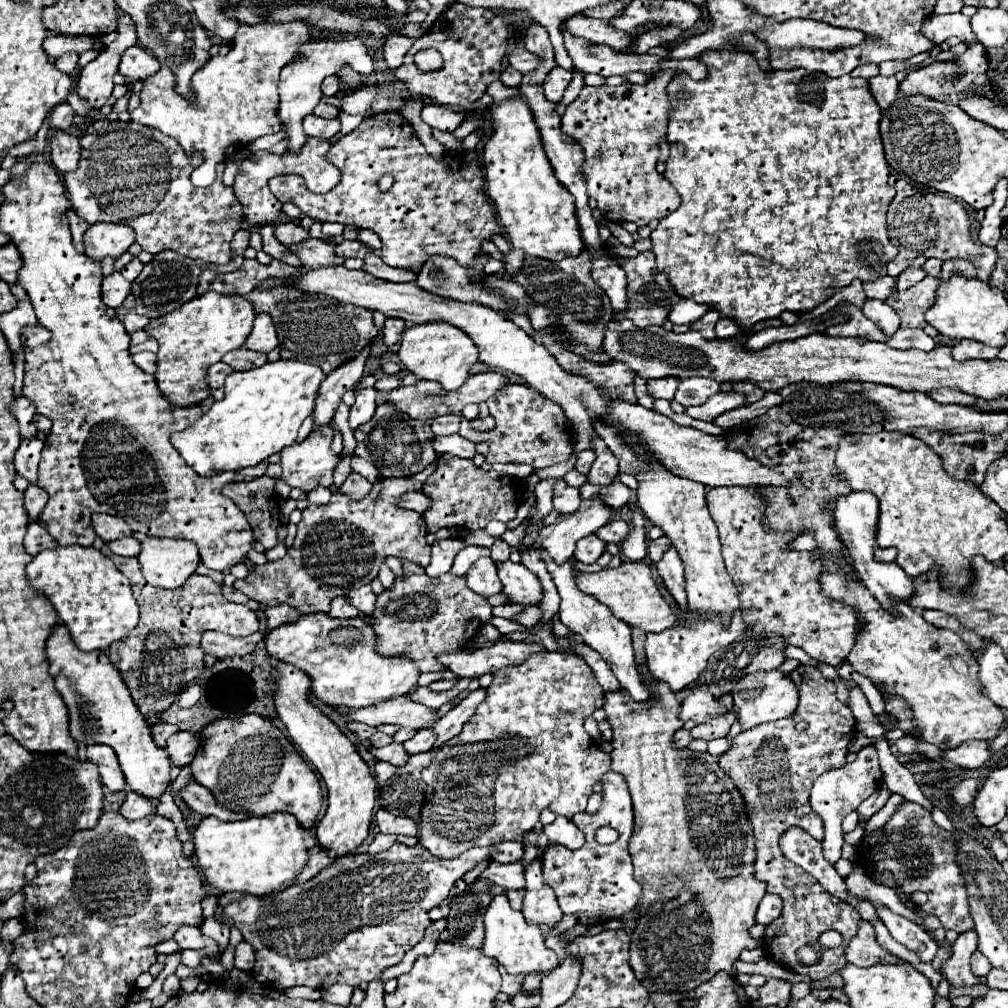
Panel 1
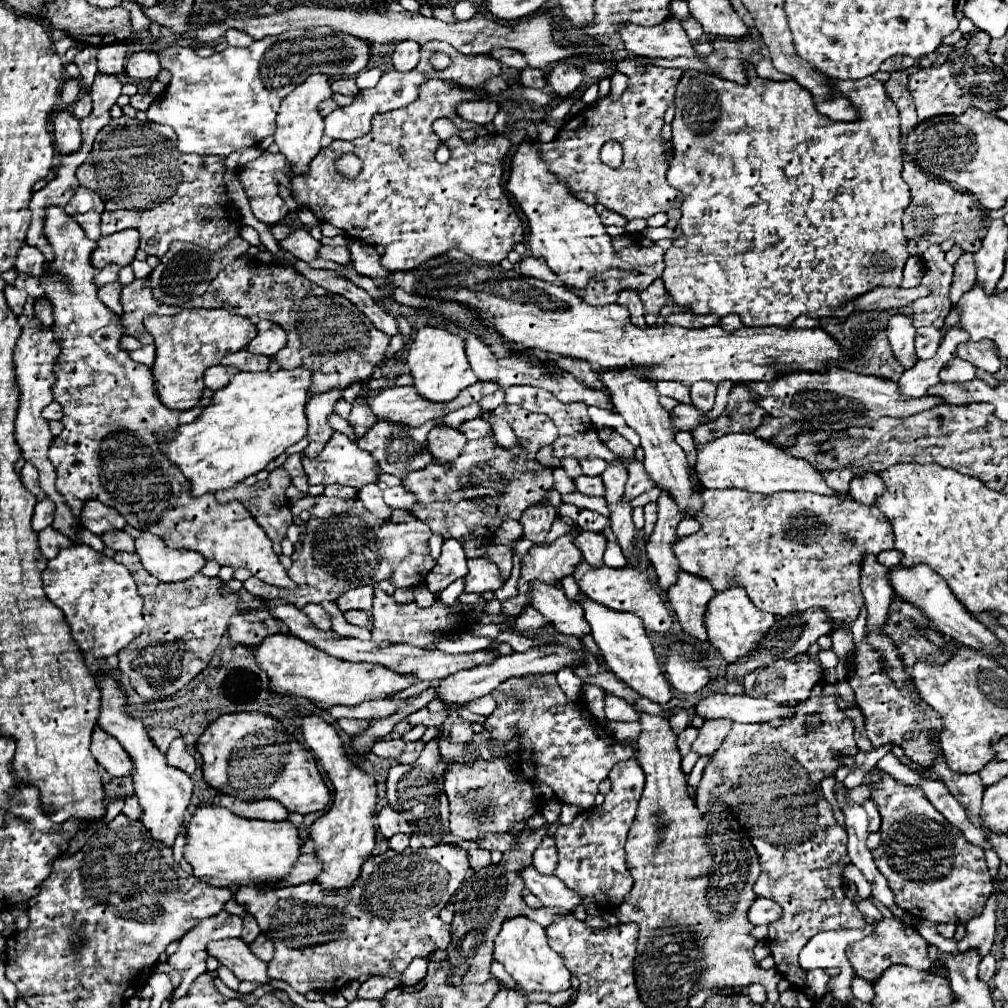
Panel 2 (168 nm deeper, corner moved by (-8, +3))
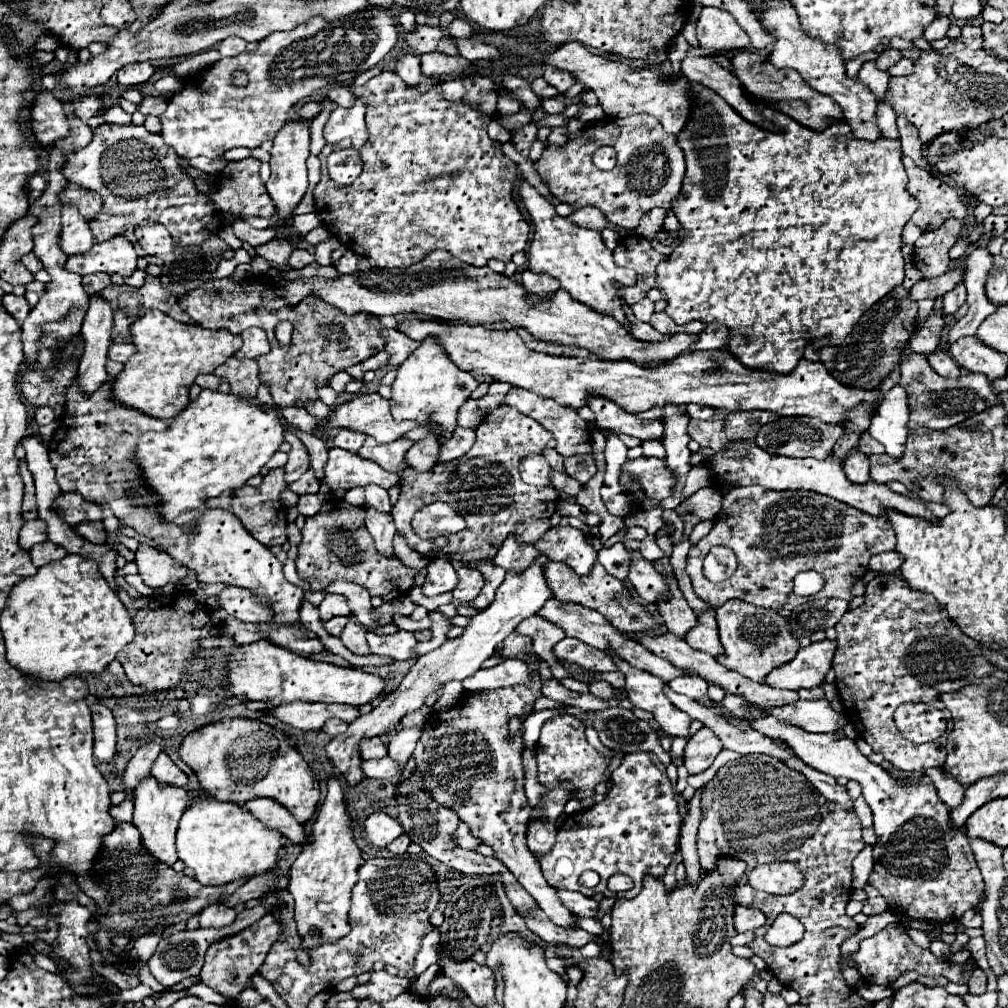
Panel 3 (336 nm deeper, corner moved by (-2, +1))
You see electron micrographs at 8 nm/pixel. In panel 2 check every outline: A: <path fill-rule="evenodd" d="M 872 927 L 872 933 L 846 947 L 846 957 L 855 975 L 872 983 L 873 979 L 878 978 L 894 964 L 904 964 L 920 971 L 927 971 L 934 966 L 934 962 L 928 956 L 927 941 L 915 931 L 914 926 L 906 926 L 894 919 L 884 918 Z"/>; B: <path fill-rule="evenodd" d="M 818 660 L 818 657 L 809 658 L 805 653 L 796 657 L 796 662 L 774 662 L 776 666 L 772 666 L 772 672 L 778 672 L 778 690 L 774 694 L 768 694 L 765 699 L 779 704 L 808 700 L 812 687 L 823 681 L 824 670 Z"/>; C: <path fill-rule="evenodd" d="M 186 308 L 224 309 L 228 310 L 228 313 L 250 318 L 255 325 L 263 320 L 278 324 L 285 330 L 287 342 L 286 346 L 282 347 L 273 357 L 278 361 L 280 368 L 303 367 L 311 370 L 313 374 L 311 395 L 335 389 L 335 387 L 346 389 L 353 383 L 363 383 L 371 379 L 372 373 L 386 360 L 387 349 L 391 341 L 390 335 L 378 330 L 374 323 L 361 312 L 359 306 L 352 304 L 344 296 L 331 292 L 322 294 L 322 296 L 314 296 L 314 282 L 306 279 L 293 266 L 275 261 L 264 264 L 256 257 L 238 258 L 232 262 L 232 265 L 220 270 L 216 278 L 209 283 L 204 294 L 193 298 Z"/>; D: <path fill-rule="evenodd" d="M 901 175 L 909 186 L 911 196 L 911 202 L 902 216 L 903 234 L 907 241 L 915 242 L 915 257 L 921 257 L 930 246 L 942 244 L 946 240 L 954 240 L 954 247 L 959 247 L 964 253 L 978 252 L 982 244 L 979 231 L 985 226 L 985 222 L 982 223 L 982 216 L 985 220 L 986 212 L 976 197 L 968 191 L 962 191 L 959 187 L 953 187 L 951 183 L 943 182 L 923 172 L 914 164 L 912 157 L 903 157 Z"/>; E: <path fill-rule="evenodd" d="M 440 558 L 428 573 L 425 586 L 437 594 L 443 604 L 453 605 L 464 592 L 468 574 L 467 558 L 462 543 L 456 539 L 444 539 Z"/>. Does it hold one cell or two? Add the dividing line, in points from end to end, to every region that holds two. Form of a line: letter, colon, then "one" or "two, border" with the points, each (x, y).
A: one
B: one
C: one
D: one
E: two, border (464, 577), (457, 577), (437, 594)

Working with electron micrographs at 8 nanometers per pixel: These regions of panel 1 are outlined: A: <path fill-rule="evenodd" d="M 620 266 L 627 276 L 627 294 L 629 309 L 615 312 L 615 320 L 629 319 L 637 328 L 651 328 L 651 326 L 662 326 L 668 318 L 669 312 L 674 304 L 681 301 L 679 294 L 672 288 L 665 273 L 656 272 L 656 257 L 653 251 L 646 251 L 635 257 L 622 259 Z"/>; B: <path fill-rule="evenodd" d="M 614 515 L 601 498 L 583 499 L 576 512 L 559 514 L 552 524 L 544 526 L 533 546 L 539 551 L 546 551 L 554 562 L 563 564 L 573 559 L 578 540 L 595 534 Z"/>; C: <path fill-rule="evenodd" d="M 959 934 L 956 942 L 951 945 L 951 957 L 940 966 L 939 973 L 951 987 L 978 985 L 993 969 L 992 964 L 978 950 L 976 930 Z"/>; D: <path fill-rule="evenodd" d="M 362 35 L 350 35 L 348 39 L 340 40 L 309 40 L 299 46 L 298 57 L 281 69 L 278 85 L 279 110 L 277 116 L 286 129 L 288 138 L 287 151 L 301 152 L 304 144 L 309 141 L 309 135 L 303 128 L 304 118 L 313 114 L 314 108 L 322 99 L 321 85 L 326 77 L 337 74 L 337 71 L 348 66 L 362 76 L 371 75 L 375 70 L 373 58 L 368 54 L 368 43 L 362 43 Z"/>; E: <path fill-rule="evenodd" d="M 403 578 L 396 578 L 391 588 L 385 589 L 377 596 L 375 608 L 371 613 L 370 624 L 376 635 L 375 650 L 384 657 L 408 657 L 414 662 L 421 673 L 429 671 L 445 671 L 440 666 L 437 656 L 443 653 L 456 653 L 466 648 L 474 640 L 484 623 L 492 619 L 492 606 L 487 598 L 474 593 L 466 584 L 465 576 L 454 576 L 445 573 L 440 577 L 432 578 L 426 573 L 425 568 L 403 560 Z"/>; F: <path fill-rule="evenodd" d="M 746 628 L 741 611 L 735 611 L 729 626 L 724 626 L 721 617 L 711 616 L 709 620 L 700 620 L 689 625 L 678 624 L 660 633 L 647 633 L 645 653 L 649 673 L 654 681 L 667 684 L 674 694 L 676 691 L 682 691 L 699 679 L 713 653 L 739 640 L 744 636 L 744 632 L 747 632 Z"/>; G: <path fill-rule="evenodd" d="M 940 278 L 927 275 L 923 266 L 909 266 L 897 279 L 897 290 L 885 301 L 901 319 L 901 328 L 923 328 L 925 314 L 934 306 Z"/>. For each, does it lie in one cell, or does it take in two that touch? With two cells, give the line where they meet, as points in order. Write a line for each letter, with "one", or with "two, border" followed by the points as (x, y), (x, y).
A: one
B: one
C: two, border (977, 949), (971, 955), (970, 969), (973, 974), (982, 980)
D: one
E: one
F: one
G: two, border (927, 275), (908, 288), (896, 290)

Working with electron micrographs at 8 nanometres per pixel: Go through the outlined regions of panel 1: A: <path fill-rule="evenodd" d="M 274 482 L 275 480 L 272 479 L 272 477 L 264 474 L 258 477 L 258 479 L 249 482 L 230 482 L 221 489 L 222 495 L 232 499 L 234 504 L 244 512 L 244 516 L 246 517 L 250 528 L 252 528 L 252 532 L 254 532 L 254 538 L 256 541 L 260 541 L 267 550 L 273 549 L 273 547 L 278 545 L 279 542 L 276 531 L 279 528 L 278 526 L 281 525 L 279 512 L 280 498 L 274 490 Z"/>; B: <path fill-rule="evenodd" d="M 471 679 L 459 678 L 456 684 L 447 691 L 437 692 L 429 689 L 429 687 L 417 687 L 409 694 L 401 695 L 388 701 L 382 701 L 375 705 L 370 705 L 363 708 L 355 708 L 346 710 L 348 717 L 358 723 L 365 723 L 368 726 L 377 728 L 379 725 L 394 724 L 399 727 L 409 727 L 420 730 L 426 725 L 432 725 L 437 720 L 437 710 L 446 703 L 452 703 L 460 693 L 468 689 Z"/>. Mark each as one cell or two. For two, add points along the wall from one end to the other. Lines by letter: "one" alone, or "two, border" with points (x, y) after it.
A: one
B: two, border (410, 693), (410, 697), (414, 701), (436, 710)

